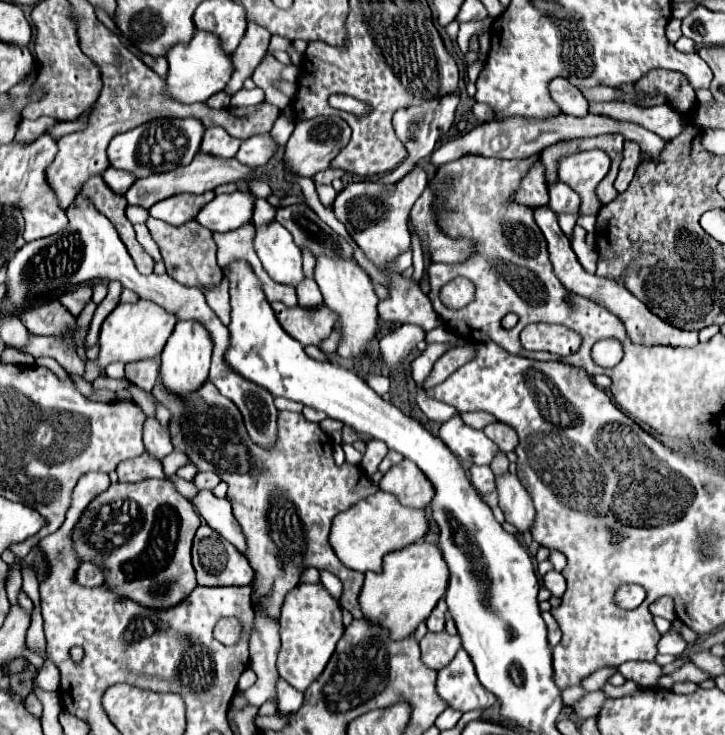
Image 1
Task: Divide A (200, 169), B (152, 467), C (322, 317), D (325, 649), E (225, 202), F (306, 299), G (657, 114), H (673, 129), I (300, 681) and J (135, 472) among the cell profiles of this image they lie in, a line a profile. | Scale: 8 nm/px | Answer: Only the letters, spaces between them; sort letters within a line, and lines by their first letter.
A
B J
C
D I
E
F
G H

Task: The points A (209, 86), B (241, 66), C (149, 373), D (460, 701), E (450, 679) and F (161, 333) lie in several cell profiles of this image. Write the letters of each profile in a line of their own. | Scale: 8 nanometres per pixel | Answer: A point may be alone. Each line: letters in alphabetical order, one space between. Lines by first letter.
A
B
C
D E
F

